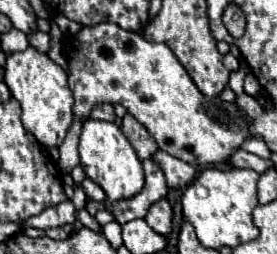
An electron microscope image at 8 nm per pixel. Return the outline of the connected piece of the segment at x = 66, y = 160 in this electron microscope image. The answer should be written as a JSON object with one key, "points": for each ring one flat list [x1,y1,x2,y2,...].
{"points":[[100,22,96,26,84,26,78,34,72,38,74,48,66,48,66,60,68,60,68,84,74,94,74,122,68,128,66,140,60,146,60,170,70,172,74,166,80,164,78,158,78,136,82,130,82,122,90,116,90,110,96,104,122,104,140,124,146,126,146,130,154,136,160,150,168,152,170,156,188,162,192,166,206,166,206,164,218,164,226,162,226,158,244,142,248,140,248,128,246,120,238,114,234,104,222,102,218,96,204,96,194,86,192,78,186,74,184,66,178,62,174,52,166,44,148,42,138,32,122,30,118,24]]}

